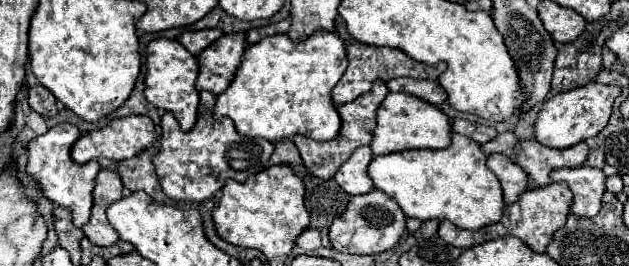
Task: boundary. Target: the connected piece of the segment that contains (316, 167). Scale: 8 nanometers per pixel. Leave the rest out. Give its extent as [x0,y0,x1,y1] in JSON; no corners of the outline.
[293,80,389,180]

